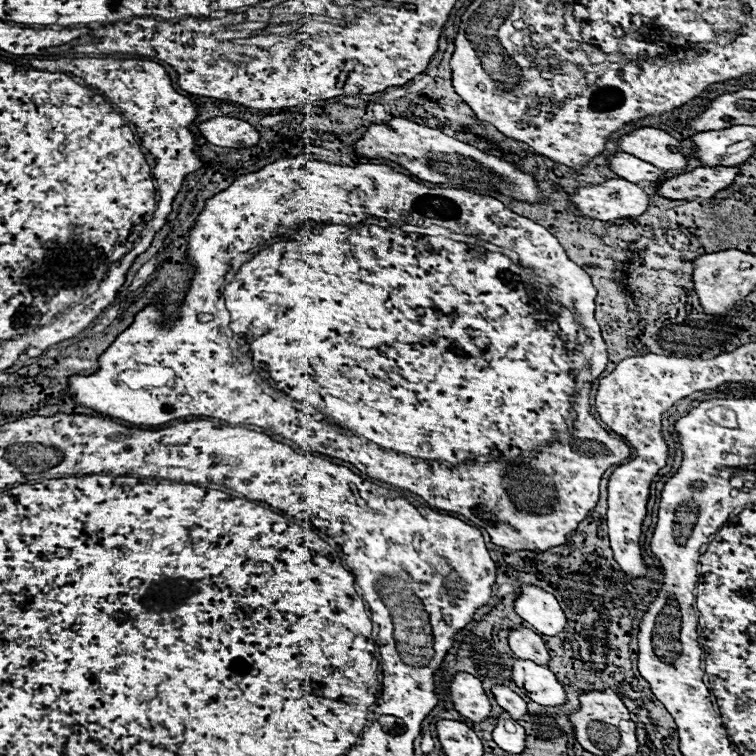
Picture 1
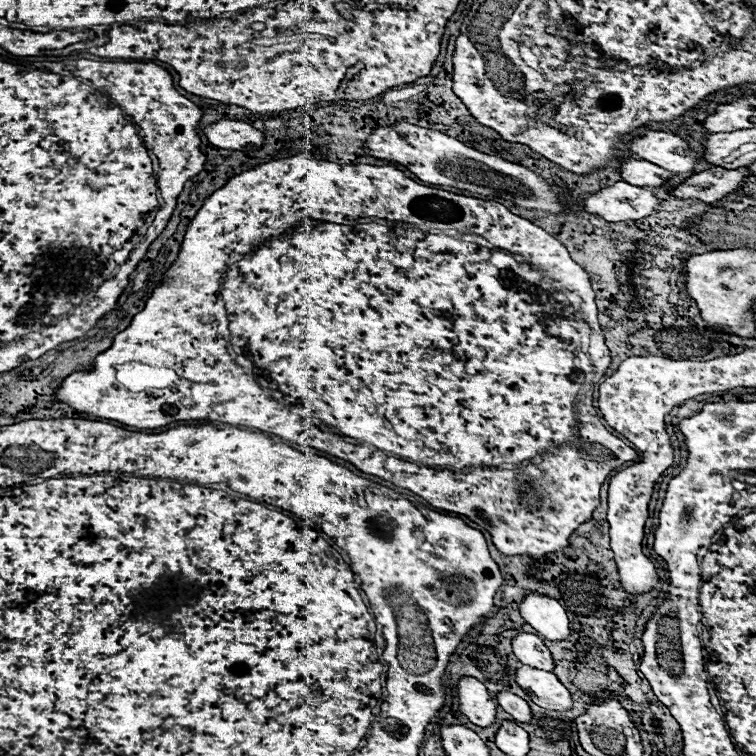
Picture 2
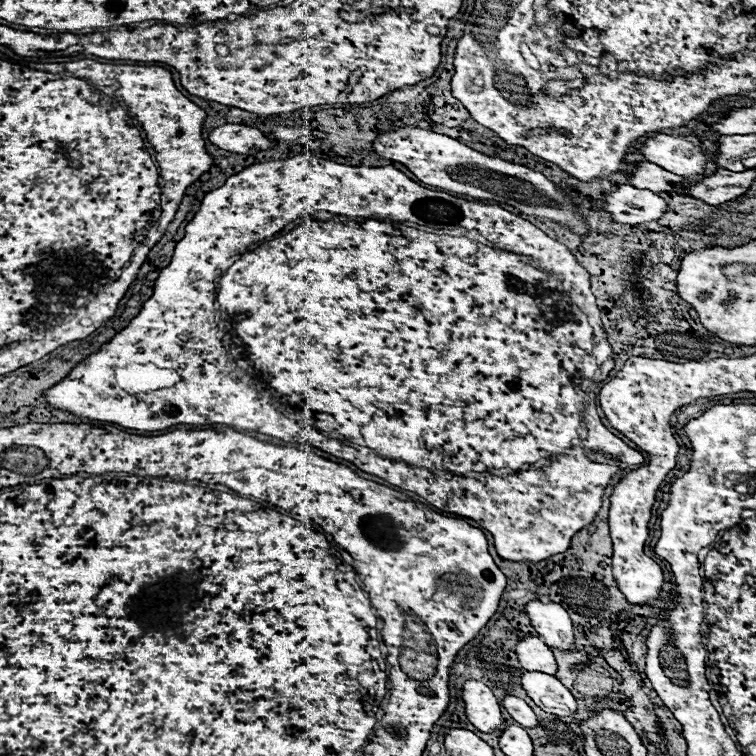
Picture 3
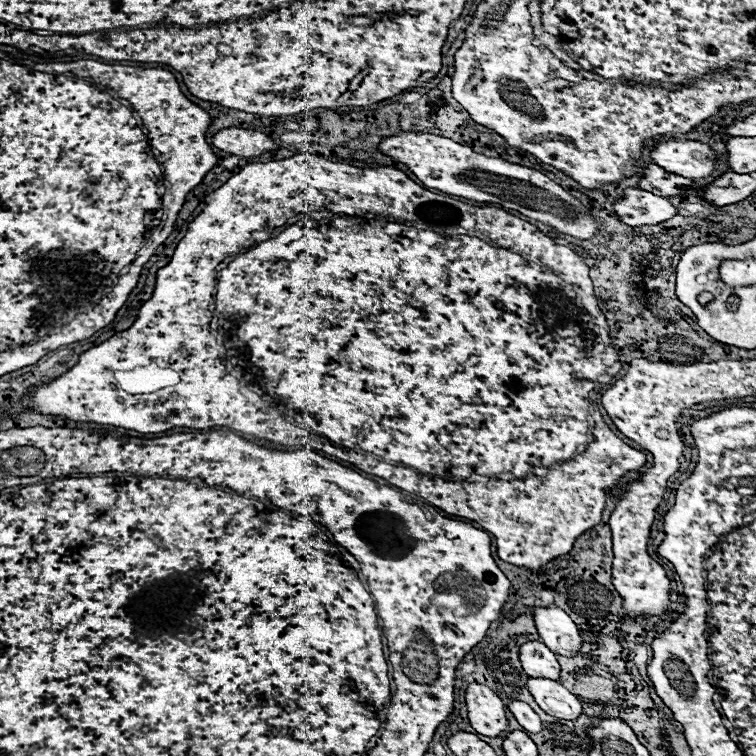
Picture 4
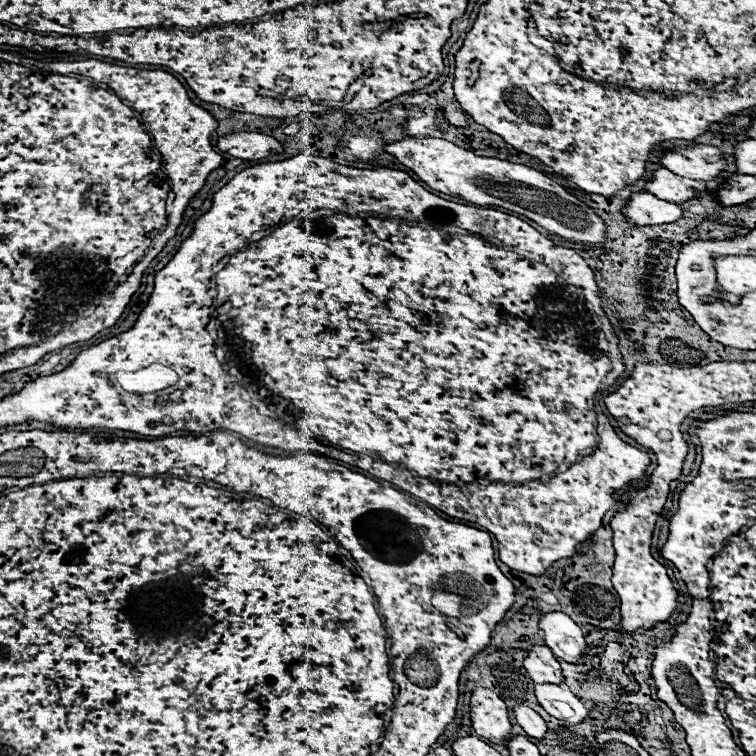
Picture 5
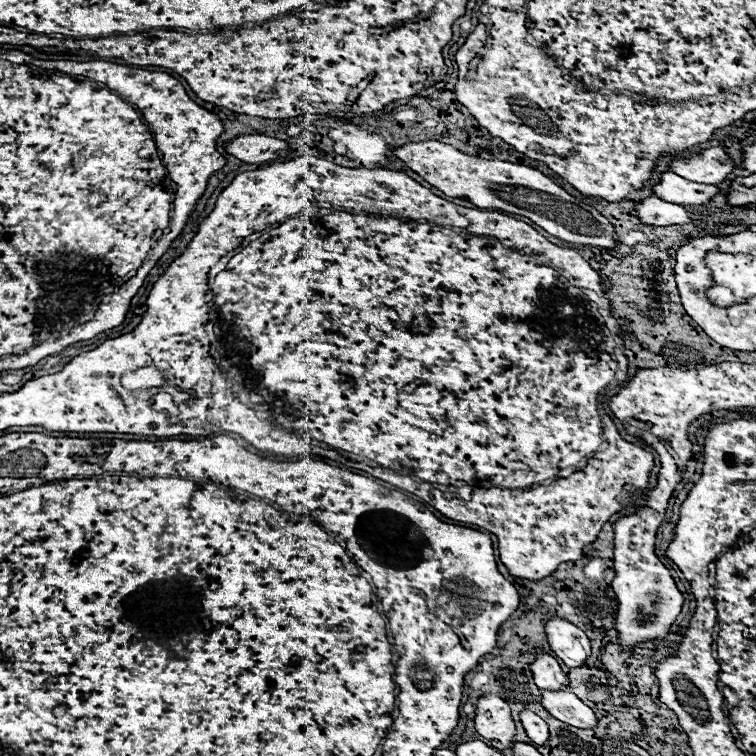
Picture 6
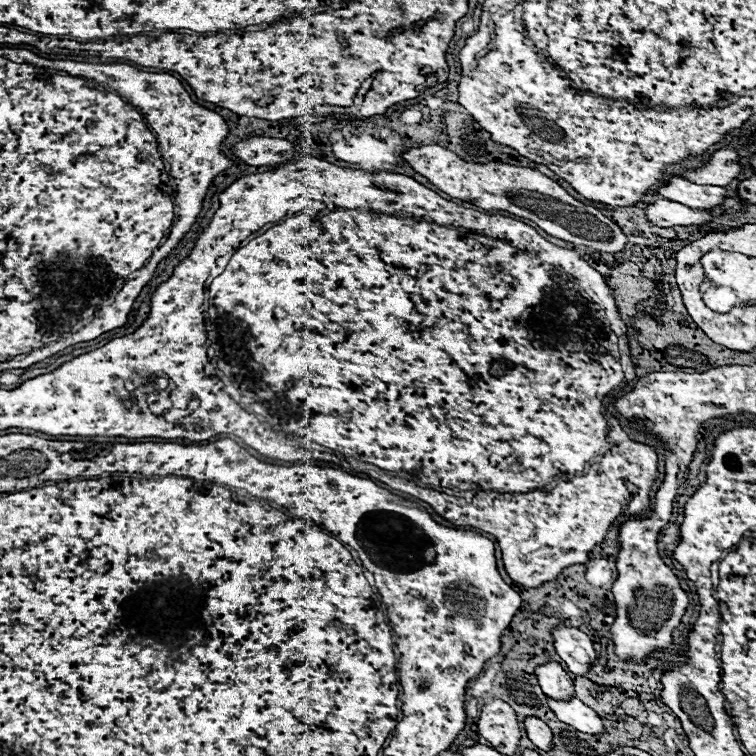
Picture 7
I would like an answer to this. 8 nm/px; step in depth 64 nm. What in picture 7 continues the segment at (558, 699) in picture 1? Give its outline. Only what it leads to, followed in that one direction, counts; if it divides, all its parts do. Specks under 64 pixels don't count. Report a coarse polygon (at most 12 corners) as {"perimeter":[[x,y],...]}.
{"perimeter":[[574,696],[548,698],[560,722],[586,734],[604,732],[600,716]]}

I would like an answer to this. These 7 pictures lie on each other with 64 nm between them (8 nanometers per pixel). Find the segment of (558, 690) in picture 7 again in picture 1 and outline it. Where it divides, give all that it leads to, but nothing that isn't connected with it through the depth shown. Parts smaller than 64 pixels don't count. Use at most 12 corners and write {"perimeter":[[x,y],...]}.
{"perimeter":[[528,628],[512,630],[510,648],[518,658],[546,666],[542,638]]}

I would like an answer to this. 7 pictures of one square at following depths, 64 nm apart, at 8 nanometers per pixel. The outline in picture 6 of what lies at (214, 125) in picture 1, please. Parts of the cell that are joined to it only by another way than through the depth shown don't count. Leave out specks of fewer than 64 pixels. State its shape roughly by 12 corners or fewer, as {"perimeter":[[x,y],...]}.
{"perimeter":[[244,134],[224,144],[248,164],[282,160],[288,144],[264,134]]}

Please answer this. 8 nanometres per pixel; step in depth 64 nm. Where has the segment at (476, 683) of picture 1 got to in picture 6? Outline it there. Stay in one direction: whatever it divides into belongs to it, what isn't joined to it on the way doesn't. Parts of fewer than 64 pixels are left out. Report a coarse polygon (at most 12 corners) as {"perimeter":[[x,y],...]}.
{"perimeter":[[496,694],[478,696],[474,726],[494,748],[510,748],[510,708]]}

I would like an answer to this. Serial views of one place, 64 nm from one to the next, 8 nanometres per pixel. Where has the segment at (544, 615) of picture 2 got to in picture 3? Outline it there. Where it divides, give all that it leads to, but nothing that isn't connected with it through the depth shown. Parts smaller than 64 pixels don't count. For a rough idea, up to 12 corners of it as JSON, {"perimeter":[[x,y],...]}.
{"perimeter":[[532,600],[524,612],[550,648],[570,650],[574,630],[560,604]]}

